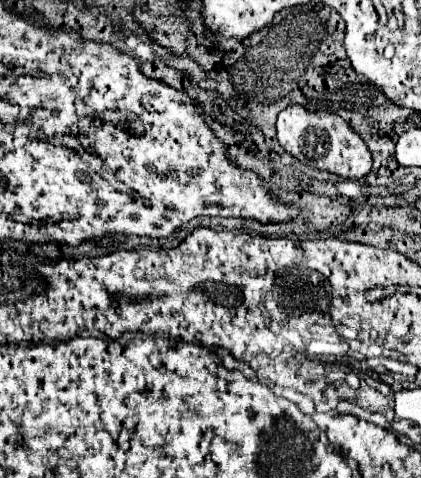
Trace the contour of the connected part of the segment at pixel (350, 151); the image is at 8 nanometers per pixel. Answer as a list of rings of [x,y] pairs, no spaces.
[[[299,104],[287,106],[277,118],[277,142],[287,154],[297,158],[301,164],[313,166],[337,174],[347,180],[359,180],[371,170],[371,152],[363,144],[361,136],[349,128],[349,124],[331,112],[309,112]]]

